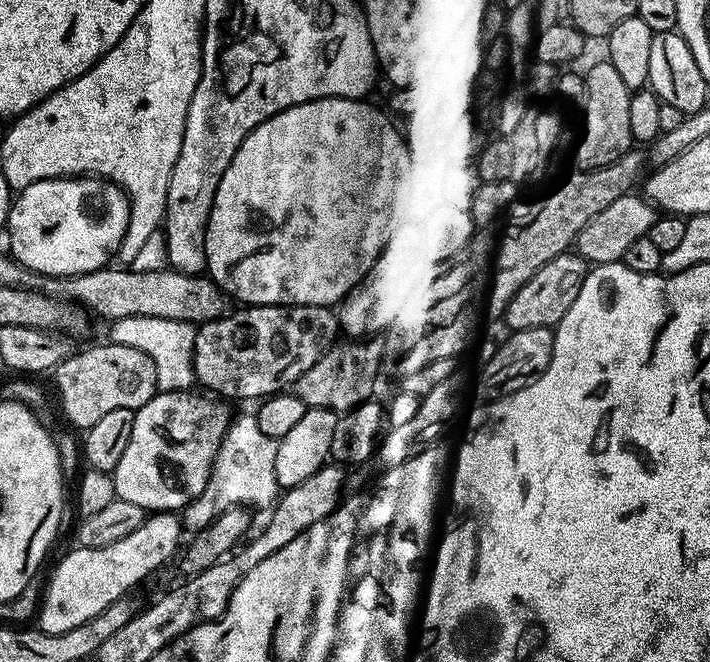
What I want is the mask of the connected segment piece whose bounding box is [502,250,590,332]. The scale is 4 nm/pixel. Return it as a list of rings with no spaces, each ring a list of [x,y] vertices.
[[[572,250],[563,252],[558,258],[546,262],[546,266],[535,272],[514,294],[514,298],[508,303],[508,308],[503,314],[503,323],[508,323],[512,332],[531,328],[552,328],[559,324],[566,310],[574,306],[576,292],[582,286],[589,271],[588,261]]]

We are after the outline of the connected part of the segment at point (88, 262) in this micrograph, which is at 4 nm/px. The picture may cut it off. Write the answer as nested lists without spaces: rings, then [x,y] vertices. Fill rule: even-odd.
[[[59,176],[49,180],[39,180],[19,189],[8,212],[8,244],[10,255],[23,268],[38,272],[41,276],[59,278],[80,276],[83,272],[96,272],[105,267],[108,260],[120,251],[120,243],[130,222],[130,202],[126,193],[113,180],[102,180],[98,176]]]

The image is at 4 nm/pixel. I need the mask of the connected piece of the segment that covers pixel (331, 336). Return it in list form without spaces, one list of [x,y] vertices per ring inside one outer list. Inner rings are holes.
[[[305,302],[291,306],[257,304],[240,306],[237,309],[237,312],[229,311],[219,316],[217,320],[199,325],[192,351],[192,368],[196,372],[197,381],[201,385],[204,383],[209,388],[205,388],[209,393],[227,398],[229,401],[256,402],[265,396],[274,396],[277,392],[295,385],[297,378],[306,374],[306,370],[310,370],[314,362],[318,362],[318,358],[328,351],[338,336],[337,313],[331,307],[319,302]]]

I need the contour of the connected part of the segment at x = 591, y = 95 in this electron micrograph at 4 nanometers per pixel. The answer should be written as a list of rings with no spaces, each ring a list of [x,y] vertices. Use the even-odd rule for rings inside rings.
[[[601,62],[586,72],[584,81],[588,87],[588,101],[584,107],[582,123],[584,123],[584,141],[580,144],[578,156],[579,167],[584,170],[605,168],[613,164],[619,156],[633,147],[630,134],[630,98],[632,92],[626,86],[622,74],[614,70],[614,66]]]

